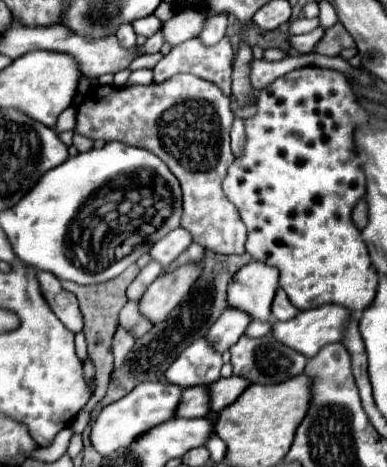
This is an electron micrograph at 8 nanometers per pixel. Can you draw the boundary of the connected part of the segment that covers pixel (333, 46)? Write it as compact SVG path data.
M337 22L333 28L329 28L325 32L321 42L315 46L315 52L327 54L327 56L337 56L345 48L355 48L355 40L349 36L345 26Z

